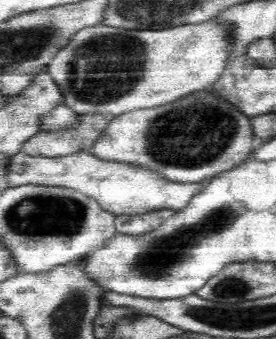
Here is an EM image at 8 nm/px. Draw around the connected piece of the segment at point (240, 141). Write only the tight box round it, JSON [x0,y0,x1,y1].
[92,91,253,182]

